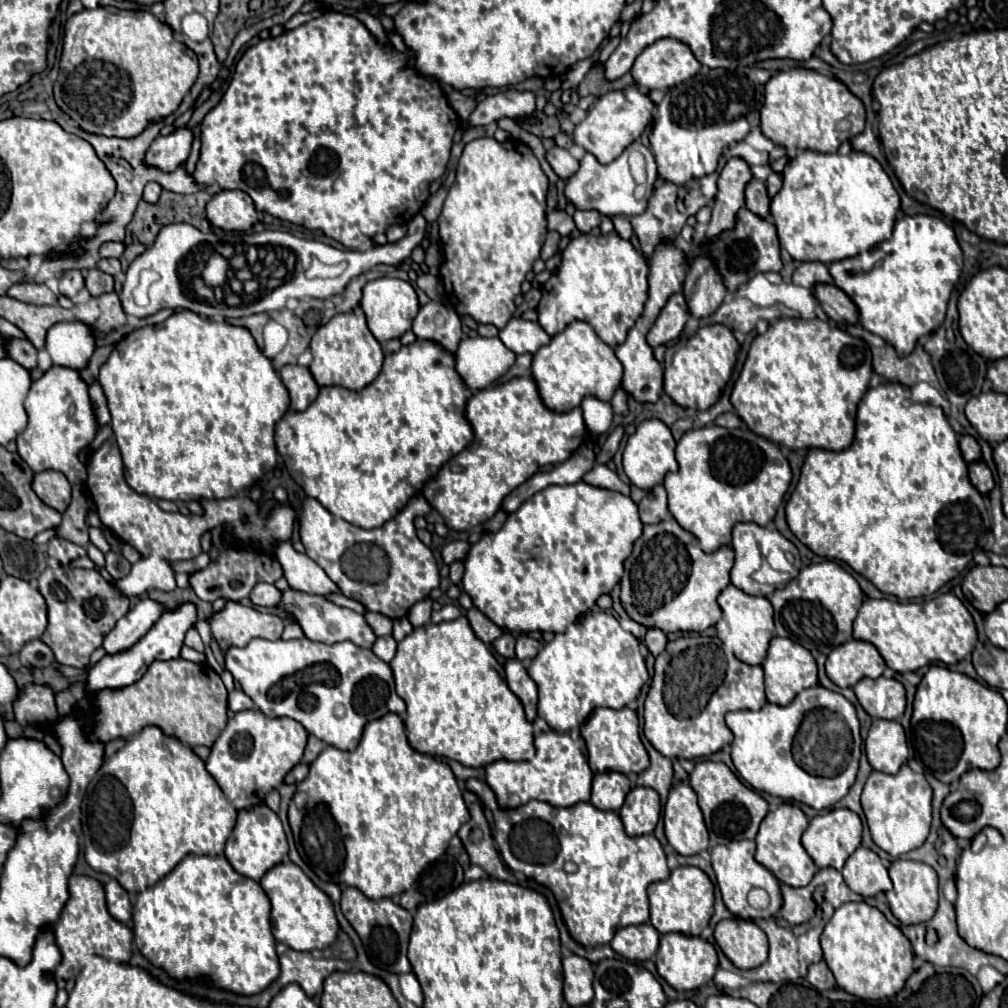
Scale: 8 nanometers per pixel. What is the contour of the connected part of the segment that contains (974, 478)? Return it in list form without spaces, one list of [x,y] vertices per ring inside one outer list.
[[[983,461],[969,463],[967,467],[969,467],[969,479],[971,479],[971,483],[979,489],[979,493],[987,495],[987,493],[993,489],[993,485],[995,485],[989,467],[987,467]]]

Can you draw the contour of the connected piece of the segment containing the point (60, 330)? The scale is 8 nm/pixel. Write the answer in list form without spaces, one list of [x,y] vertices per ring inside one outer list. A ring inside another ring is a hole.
[[[57,323],[47,333],[47,347],[53,363],[85,369],[95,351],[95,339],[87,335],[83,323]]]

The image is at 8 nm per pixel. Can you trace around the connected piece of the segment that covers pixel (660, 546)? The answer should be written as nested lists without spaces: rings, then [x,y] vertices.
[[[665,519],[665,521],[659,521],[659,523],[653,523],[653,525],[645,525],[645,527],[643,527],[643,535],[635,541],[633,553],[625,559],[623,567],[625,567],[625,571],[623,571],[623,577],[621,577],[621,605],[623,605],[623,609],[627,611],[627,615],[629,615],[633,621],[637,621],[639,625],[645,625],[647,629],[649,629],[649,627],[657,627],[657,629],[661,629],[663,633],[705,631],[707,627],[713,627],[713,625],[721,619],[721,607],[717,605],[717,597],[719,597],[719,593],[729,585],[729,571],[731,571],[731,567],[733,567],[733,549],[729,549],[729,547],[719,547],[715,553],[703,553],[701,547],[697,545],[695,535],[691,535],[689,531],[685,531],[675,519]]]

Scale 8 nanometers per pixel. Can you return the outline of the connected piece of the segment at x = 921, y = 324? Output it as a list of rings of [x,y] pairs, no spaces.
[[[905,215],[895,223],[893,237],[889,241],[885,241],[883,245],[875,247],[873,251],[865,255],[857,255],[857,257],[831,263],[829,273],[833,277],[833,283],[841,291],[845,291],[849,299],[857,305],[859,325],[865,331],[883,337],[889,345],[895,347],[899,357],[907,357],[923,335],[931,333],[945,321],[947,301],[949,301],[953,287],[959,281],[961,267],[963,267],[961,247],[949,225],[929,215],[913,215],[913,217]]]

